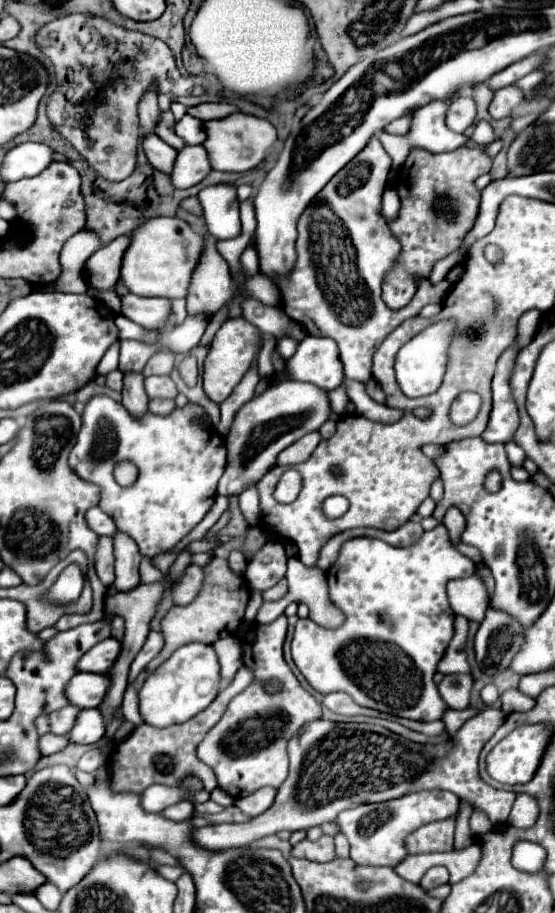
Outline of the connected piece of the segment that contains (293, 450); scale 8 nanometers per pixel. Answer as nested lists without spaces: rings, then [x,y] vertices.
[[[312,431],[312,433],[304,435],[302,439],[292,443],[290,447],[286,447],[278,455],[278,465],[294,465],[294,463],[306,461],[310,457],[310,453],[316,449],[318,443],[320,443],[320,433],[318,431]]]

